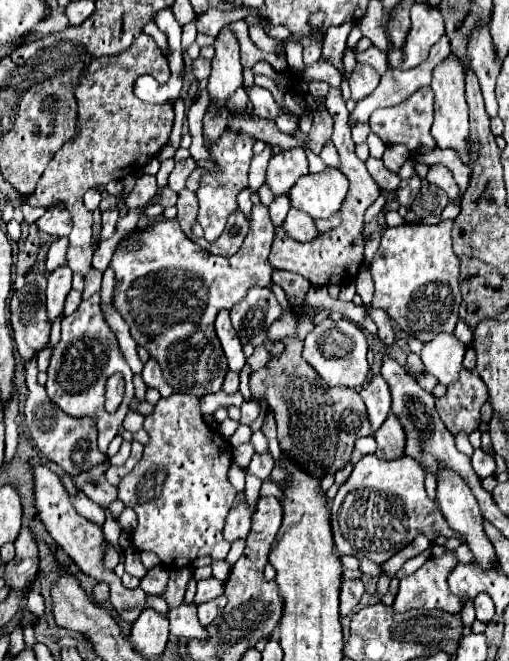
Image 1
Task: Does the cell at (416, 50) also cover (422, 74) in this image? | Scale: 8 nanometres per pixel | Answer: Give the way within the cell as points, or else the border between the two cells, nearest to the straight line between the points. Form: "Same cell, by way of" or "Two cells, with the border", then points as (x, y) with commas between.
Two cells, with the border (390, 67), (399, 70), (416, 68), (428, 58), (431, 48), (439, 41), (439, 38), (446, 35)

